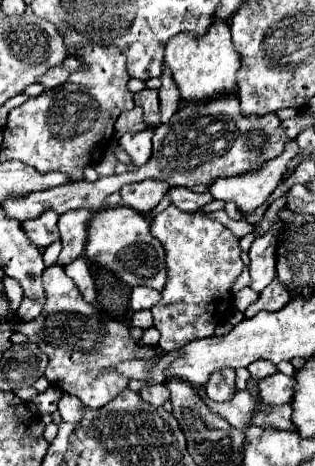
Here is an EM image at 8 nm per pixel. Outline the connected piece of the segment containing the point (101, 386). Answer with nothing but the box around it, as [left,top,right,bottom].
[16,265,156,409]

